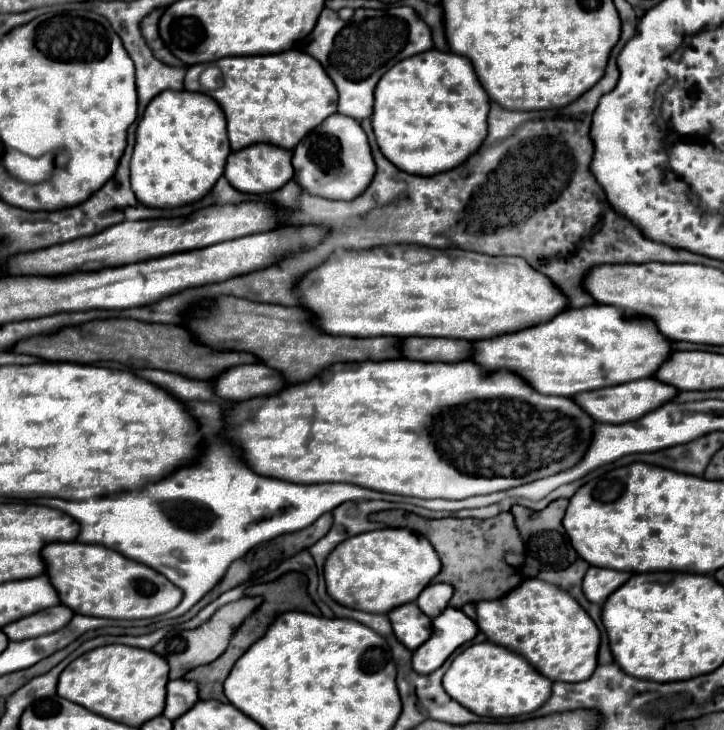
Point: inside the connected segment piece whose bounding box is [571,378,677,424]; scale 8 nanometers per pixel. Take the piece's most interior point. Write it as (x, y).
(619, 404)

